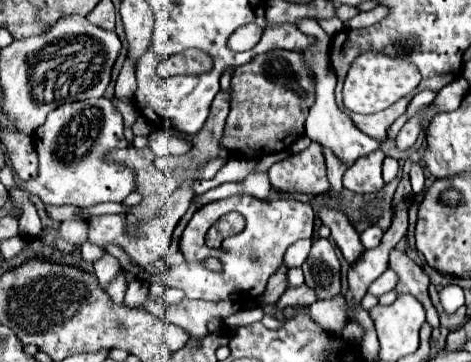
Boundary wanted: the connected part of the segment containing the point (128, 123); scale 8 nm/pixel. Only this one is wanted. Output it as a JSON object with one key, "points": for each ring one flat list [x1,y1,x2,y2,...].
{"points":[[113,97,111,101,113,101,115,109,123,115,123,119,125,119,125,127,133,127,133,123,135,123,135,119,137,119,137,111,135,111,133,103,123,103,123,101,119,101,117,97]]}

